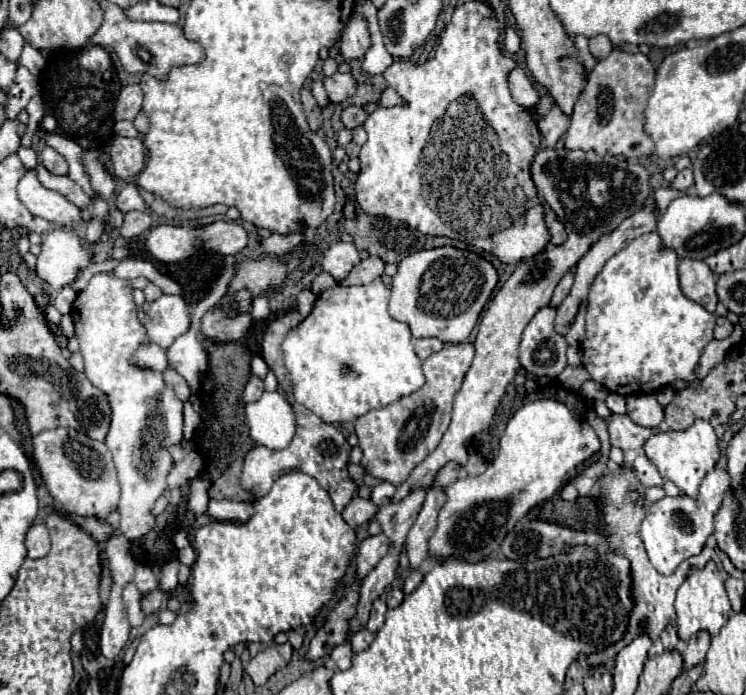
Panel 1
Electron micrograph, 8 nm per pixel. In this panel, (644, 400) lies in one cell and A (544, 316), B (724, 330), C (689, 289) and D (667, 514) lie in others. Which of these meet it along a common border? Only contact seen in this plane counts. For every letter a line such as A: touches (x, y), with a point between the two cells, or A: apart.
A: apart
B: apart
C: apart
D: apart

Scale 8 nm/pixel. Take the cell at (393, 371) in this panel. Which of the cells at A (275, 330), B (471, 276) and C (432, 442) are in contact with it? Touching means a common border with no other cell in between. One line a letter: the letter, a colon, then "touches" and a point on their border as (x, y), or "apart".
A: touches (284, 360)
B: touches (398, 320)
C: touches (400, 398)

